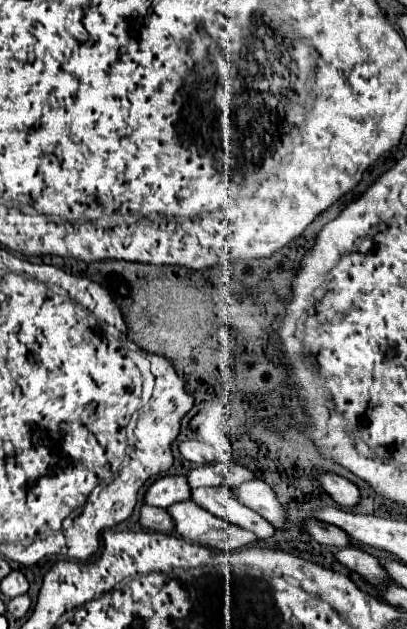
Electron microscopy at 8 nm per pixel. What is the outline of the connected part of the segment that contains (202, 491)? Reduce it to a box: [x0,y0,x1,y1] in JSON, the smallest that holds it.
[191,487,275,539]

